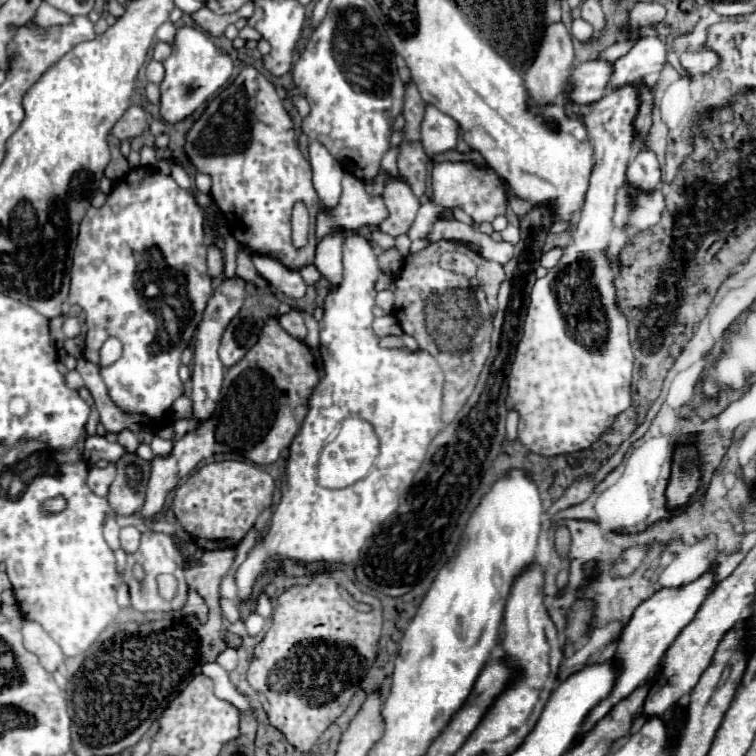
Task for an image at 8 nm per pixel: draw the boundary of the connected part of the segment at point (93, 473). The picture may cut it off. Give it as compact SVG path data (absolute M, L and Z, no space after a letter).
M109 464L107 468L89 468L89 476L87 476L87 486L97 494L97 496L107 496L109 486L115 478L115 464Z

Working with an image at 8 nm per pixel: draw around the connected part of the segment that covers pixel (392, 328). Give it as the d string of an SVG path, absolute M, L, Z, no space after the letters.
M381 316L373 320L373 330L377 336L387 336L387 334L401 334L401 326L393 316Z

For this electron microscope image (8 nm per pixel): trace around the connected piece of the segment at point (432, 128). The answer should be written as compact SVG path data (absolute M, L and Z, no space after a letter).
M427 106L425 120L421 124L421 142L429 158L443 154L457 144L457 124L445 112L435 106Z

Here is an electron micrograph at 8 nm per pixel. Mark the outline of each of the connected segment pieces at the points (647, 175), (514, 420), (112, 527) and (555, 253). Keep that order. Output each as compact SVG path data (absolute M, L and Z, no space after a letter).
M641 148L641 152L637 152L635 158L629 162L627 180L637 188L643 188L649 192L655 190L657 184L661 182L661 170L659 170L655 152L651 152L649 148Z
M509 408L507 412L507 438L509 440L517 438L517 424L519 424L519 414L515 408Z
M109 518L107 524L105 524L105 540L109 542L109 546L113 550L119 548L119 530L121 530L121 526L117 524L117 520L115 518Z
M553 248L553 250L549 250L549 252L545 252L541 256L541 266L547 268L547 270L551 270L551 268L555 268L559 264L561 256L563 256L563 248Z

